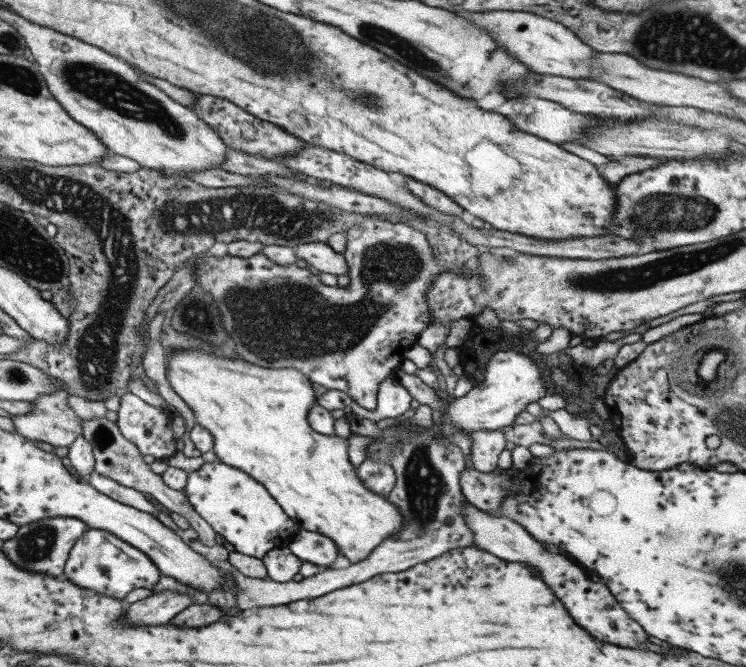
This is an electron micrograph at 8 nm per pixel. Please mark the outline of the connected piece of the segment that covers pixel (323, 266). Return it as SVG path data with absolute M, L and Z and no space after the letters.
M323 242L303 244L303 246L293 248L293 252L295 252L295 258L305 260L309 266L317 268L319 272L327 272L327 274L333 274L333 276L339 276L339 274L349 276L347 262L345 262L343 254L329 248L327 242L325 244Z

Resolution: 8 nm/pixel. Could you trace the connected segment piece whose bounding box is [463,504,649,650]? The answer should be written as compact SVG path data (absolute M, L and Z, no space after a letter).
M471 504L465 506L463 510L463 520L469 532L473 532L473 546L481 548L483 552L507 560L507 562L517 562L517 564L525 564L525 566L533 566L533 570L539 570L543 576L543 582L551 588L551 592L557 596L557 600L565 606L567 614L573 618L573 622L577 626L581 626L585 632L589 632L591 636L595 636L601 642L611 642L615 646L627 646L627 648L639 648L643 650L647 644L647 634L639 628L639 624L635 624L633 620L627 620L631 616L627 616L627 612L617 604L615 596L611 592L607 592L607 586L601 584L599 580L595 580L587 570L583 570L581 566L577 566L571 558L563 556L563 554L549 554L541 548L541 544L537 540L533 540L529 536L527 530L523 530L519 524L501 518L501 516L493 516L489 512L481 512L477 508L473 508Z

